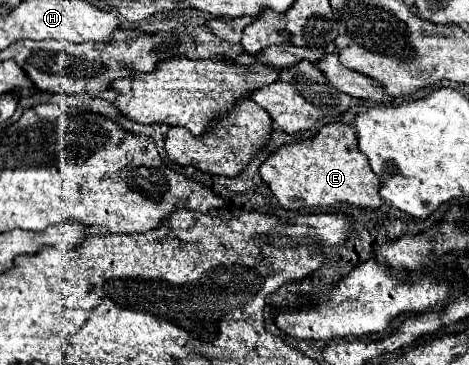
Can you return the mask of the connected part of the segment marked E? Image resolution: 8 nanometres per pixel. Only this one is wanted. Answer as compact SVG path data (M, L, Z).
M327 123L313 137L281 145L263 161L259 173L283 209L295 211L335 203L377 209L383 203L379 197L379 179L373 175L367 157L357 149L357 135L347 123Z

